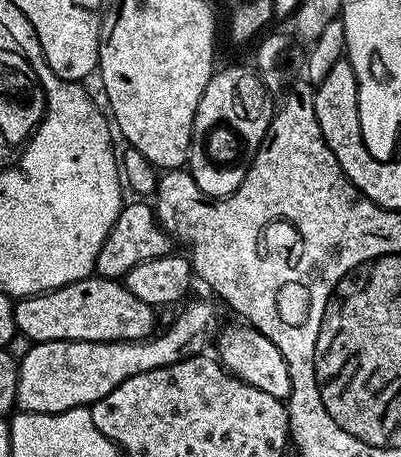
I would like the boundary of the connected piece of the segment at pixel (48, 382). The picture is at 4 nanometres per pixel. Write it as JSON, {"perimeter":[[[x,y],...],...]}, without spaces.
{"perimeter":[[[200,299],[197,303],[190,304],[161,335],[156,335],[153,339],[137,337],[123,339],[121,343],[91,343],[90,341],[59,339],[49,343],[33,343],[32,348],[18,359],[20,376],[18,377],[16,407],[20,411],[33,411],[36,415],[53,415],[75,407],[91,408],[92,404],[102,397],[106,397],[106,393],[118,389],[118,385],[122,385],[122,381],[126,381],[138,373],[146,373],[150,369],[159,367],[168,367],[172,363],[180,363],[183,359],[199,356],[203,352],[200,350],[207,345],[208,338],[210,338],[210,343],[218,331],[218,326],[216,327],[217,304],[212,303]]]}

